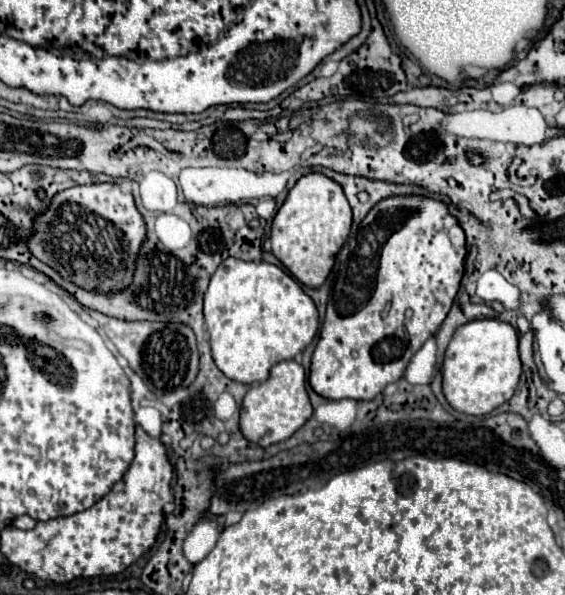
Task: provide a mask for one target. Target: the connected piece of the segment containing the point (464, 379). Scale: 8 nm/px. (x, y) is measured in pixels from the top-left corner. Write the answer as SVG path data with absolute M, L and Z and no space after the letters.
M475 319L461 325L445 351L441 369L443 395L455 411L475 417L495 411L513 397L521 377L515 327L497 319Z

